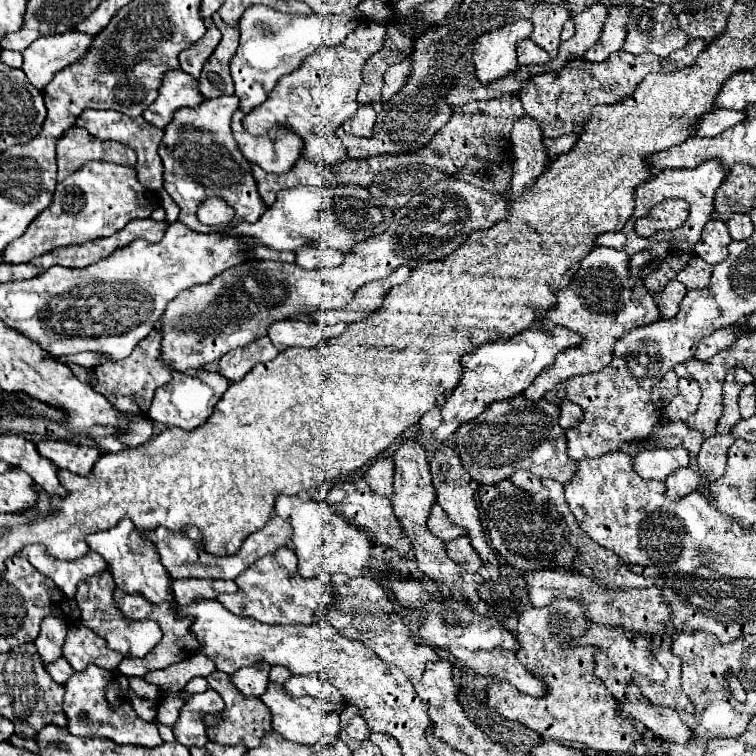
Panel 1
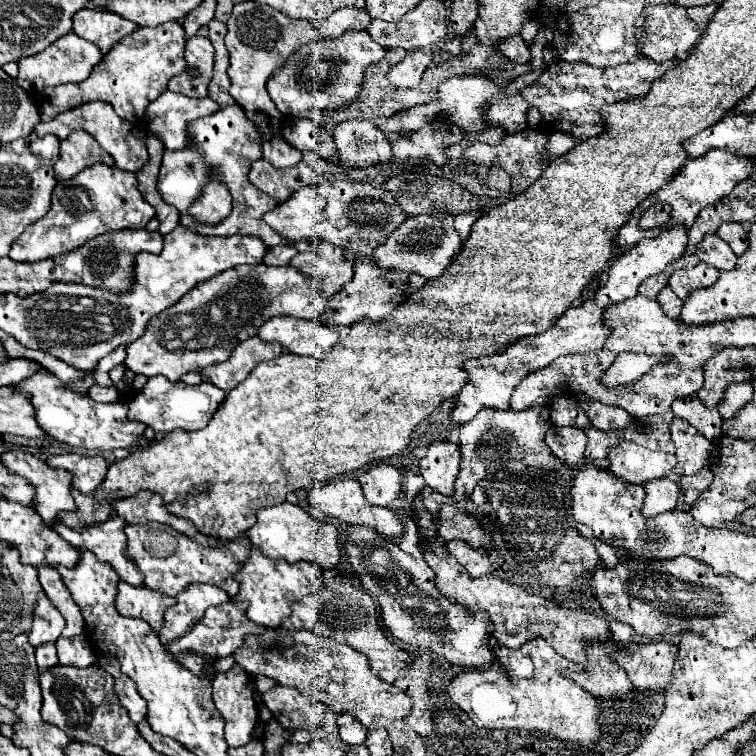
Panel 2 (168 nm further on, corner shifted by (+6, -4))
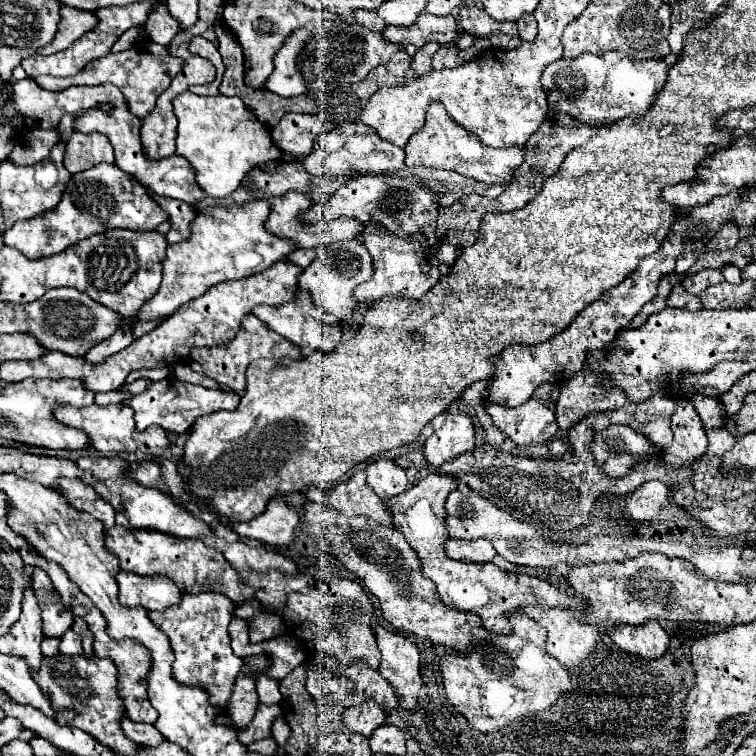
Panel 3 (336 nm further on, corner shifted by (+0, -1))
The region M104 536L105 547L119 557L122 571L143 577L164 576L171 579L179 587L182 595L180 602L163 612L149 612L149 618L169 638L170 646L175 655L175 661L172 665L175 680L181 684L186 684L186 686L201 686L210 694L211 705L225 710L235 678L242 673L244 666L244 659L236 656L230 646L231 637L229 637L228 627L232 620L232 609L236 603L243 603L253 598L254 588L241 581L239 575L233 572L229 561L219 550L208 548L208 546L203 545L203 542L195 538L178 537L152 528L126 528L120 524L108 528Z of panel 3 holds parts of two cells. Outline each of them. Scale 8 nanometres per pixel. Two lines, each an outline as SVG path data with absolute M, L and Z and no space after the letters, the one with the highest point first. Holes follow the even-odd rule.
M120 524L108 528L104 536L105 547L119 557L122 571L143 577L167 577L179 587L181 595L219 592L234 603L243 603L254 597L254 588L241 581L225 556L195 538L178 537L152 528L126 528Z
M202 592L202 594L184 594L177 605L170 606L163 612L149 612L153 624L168 636L170 646L175 655L172 665L173 677L177 682L186 686L201 686L210 694L211 705L217 708L226 709L232 686L237 675L242 673L244 659L239 658L231 648L231 637L229 637L228 627L232 620L232 609L236 603L231 598L219 592Z

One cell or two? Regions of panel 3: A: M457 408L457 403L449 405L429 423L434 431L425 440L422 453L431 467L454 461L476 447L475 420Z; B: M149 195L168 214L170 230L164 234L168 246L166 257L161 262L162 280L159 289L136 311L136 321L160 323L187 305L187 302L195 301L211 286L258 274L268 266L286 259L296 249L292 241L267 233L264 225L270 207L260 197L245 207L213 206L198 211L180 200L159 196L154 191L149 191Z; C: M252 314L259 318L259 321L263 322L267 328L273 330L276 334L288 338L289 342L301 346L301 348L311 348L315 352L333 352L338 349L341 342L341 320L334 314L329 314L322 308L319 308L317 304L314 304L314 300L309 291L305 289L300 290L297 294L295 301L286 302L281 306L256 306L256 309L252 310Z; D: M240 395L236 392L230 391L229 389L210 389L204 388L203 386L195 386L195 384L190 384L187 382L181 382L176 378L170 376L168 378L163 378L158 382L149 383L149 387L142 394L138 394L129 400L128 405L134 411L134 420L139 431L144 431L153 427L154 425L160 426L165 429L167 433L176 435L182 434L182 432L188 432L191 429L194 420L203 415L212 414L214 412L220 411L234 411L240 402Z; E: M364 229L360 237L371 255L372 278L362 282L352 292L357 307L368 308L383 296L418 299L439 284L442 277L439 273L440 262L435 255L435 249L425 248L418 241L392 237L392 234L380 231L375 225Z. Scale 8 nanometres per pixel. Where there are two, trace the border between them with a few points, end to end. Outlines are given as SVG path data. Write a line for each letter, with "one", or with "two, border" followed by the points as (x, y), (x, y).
A: one
B: two, border (198, 211), (189, 222), (189, 233), (187, 236), (181, 241), (168, 244)
C: one
D: one
E: one

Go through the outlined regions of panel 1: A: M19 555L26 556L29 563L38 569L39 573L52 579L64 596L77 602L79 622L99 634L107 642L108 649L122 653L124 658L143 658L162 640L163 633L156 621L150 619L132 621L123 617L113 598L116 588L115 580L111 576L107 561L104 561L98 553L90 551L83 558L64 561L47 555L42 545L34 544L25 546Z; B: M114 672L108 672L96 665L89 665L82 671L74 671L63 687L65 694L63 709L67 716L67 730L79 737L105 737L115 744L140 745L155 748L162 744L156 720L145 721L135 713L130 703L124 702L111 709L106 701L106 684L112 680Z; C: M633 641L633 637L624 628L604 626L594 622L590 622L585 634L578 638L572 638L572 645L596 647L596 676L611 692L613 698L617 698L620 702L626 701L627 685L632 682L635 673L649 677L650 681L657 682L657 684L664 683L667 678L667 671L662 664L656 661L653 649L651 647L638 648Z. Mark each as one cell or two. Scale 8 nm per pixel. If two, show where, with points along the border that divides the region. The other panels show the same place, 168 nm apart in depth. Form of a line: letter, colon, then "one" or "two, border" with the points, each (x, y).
A: two, border (108, 570), (83, 580), (77, 586), (74, 599)
B: one
C: one

